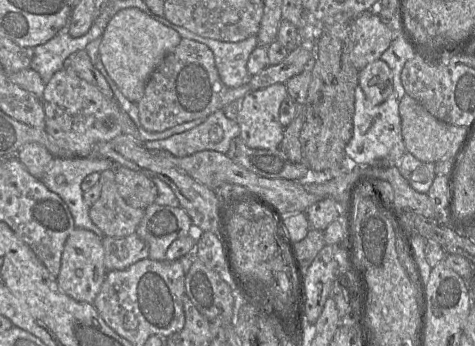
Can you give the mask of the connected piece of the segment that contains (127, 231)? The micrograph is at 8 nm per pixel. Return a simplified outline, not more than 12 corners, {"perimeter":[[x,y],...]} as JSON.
{"perimeter":[[114,168],[100,173],[89,217],[104,237],[136,232],[145,210],[120,196]]}

